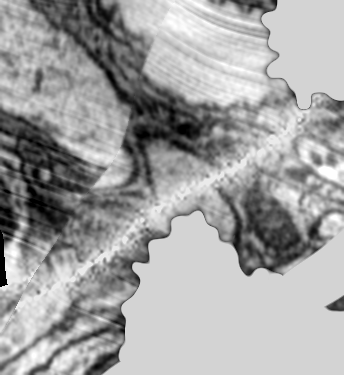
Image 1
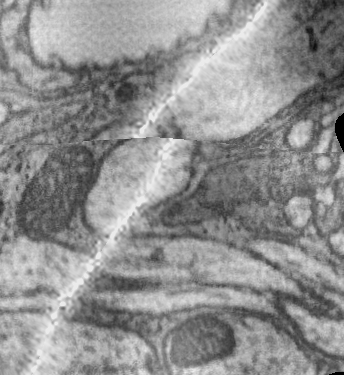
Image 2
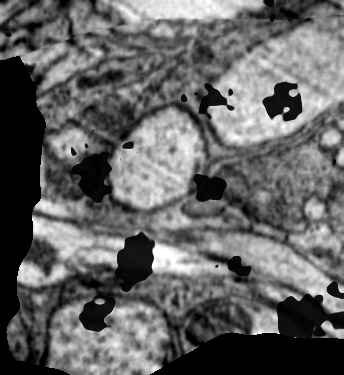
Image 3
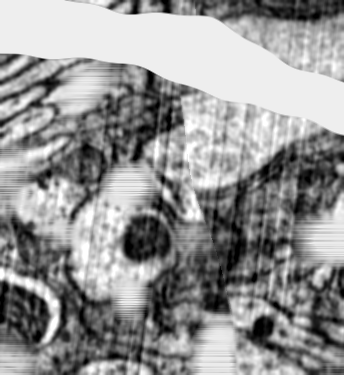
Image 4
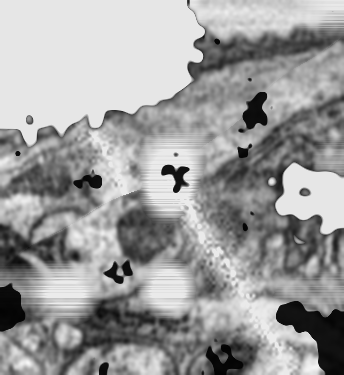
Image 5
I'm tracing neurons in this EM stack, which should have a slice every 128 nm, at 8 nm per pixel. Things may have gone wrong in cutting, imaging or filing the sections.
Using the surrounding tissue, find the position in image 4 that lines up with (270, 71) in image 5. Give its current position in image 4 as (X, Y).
(316, 33)

